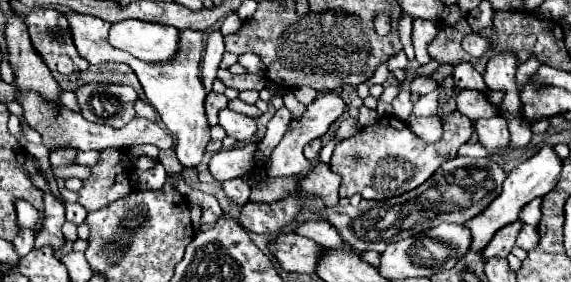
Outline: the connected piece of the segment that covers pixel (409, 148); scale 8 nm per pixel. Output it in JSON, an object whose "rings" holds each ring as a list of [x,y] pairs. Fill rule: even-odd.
{"rings":[[[453,111],[443,117],[443,139],[437,143],[425,145],[405,121],[397,117],[381,117],[377,125],[361,129],[357,135],[337,143],[331,169],[341,177],[341,197],[353,197],[359,193],[363,199],[389,199],[413,191],[425,183],[445,161],[457,157],[457,149],[467,143],[473,135],[473,123],[469,117]]]}

